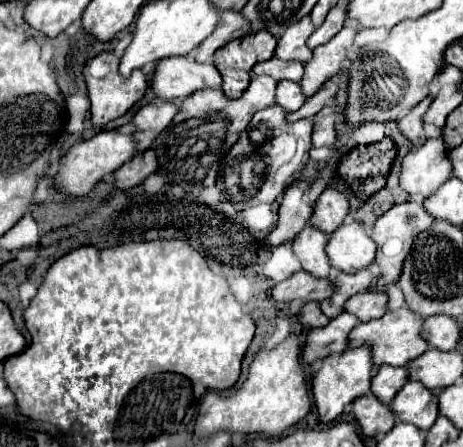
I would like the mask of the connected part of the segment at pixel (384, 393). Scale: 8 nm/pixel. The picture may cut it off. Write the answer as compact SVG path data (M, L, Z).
M379 366L379 372L371 380L371 394L377 396L383 404L391 404L399 388L407 382L407 370L405 368L393 368L393 366Z

